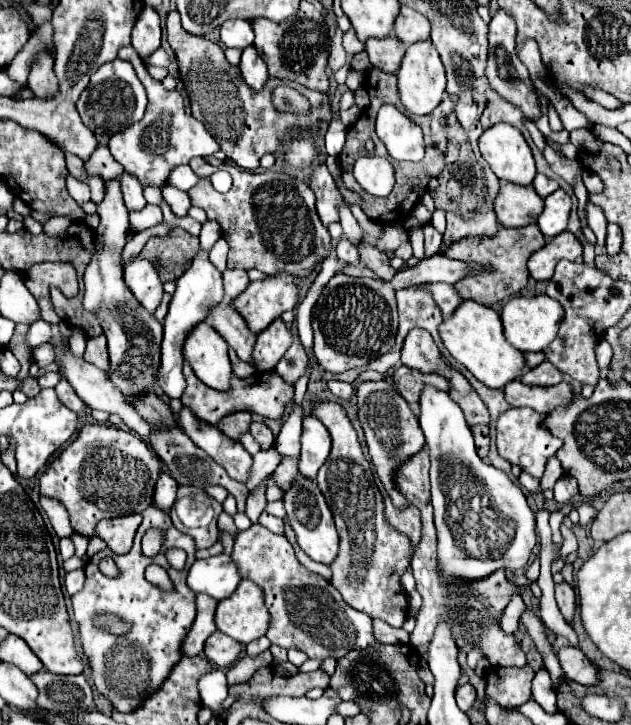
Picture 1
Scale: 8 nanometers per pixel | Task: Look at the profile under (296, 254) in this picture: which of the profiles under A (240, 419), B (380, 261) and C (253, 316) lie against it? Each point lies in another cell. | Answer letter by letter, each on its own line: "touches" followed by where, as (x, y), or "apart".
A: apart
B: apart
C: touches (285, 273)

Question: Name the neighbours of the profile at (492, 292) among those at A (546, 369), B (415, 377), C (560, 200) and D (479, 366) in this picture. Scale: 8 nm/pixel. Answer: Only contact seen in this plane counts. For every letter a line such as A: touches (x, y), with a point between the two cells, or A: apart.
A: apart
B: apart
C: touches (541, 231)
D: touches (478, 302)

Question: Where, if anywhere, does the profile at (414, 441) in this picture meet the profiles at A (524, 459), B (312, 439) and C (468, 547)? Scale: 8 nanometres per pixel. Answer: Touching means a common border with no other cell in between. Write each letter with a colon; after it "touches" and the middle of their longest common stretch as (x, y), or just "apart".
A: apart
B: apart
C: touches (420, 429)

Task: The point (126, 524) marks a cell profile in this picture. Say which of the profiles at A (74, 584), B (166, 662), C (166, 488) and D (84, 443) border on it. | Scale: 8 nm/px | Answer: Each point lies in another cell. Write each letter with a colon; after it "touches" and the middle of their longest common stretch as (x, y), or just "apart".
A: apart
B: touches (132, 543)
C: apart
D: touches (114, 517)

